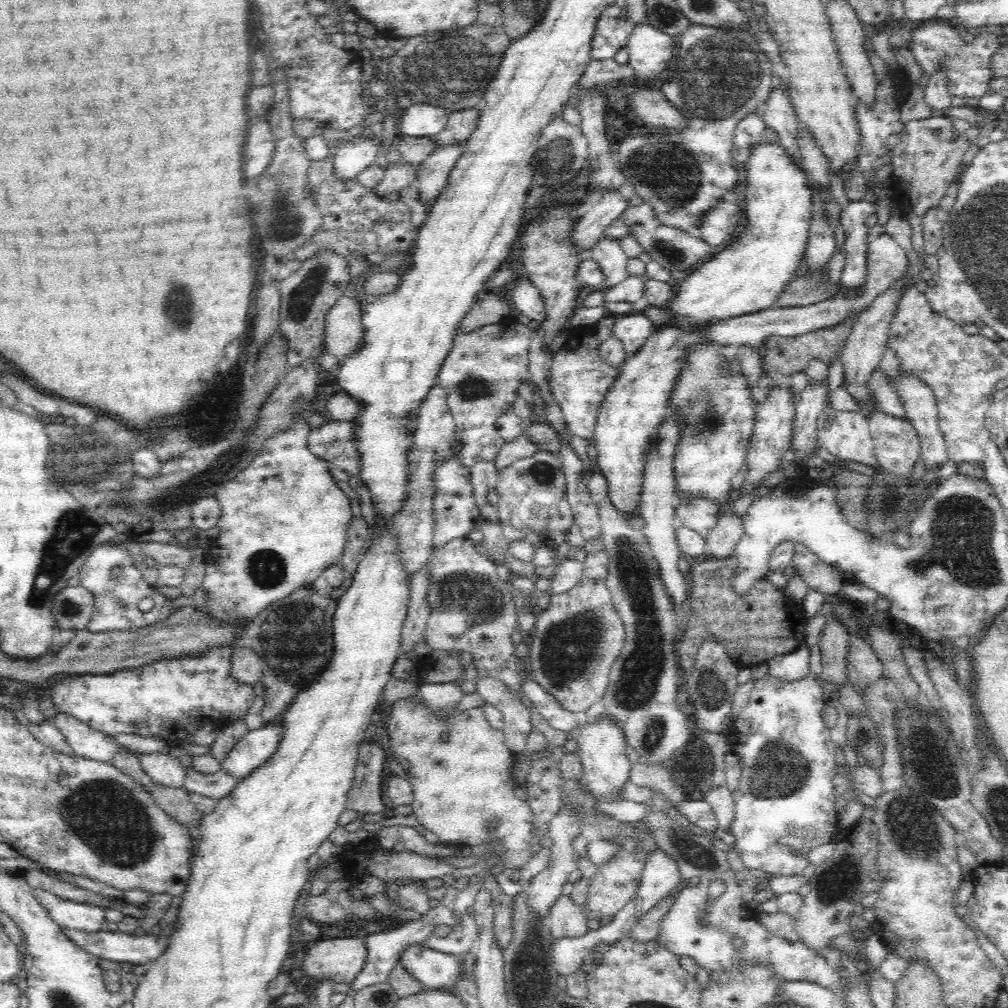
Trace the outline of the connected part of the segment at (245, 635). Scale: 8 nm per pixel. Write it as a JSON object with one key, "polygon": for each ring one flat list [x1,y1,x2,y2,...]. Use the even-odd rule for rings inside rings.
{"polygon":[[306,587,299,588,262,610,231,644,234,649,247,646,255,650,262,661,261,682,266,689,262,719,266,724,280,720,294,698,312,687,314,680,324,672,333,653,333,614,336,607,337,599,323,597]]}

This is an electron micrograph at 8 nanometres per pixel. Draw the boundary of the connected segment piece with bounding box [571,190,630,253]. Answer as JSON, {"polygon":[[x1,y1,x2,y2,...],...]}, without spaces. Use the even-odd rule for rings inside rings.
{"polygon":[[618,190,616,192,606,192,601,197,589,202,588,206,580,211,580,216,577,217,577,224,573,225,571,240,578,251,590,250,596,246,604,237,603,232,610,224,613,224,618,218,629,210,628,200,624,198]]}

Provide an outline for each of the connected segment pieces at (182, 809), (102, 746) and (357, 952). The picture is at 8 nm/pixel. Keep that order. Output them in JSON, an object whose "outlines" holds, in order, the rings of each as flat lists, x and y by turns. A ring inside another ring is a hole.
{"outlines":[[[151,781,145,789,152,795,159,809,179,824,202,822,204,815,190,802,190,792,183,786,172,787]],[[59,713,52,722,72,748,75,757,112,764,120,750,114,737,92,729,88,723,70,714]],[[332,934,314,943,302,958,300,970,315,983,322,978,350,983,364,968,366,955,364,936]]]}

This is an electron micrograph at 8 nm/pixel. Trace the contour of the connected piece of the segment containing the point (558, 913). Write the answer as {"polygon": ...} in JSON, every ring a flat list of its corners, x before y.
{"polygon":[[560,895,550,908,546,922,555,939,578,938,589,931,586,926,587,916,582,907,574,904,568,895]]}

